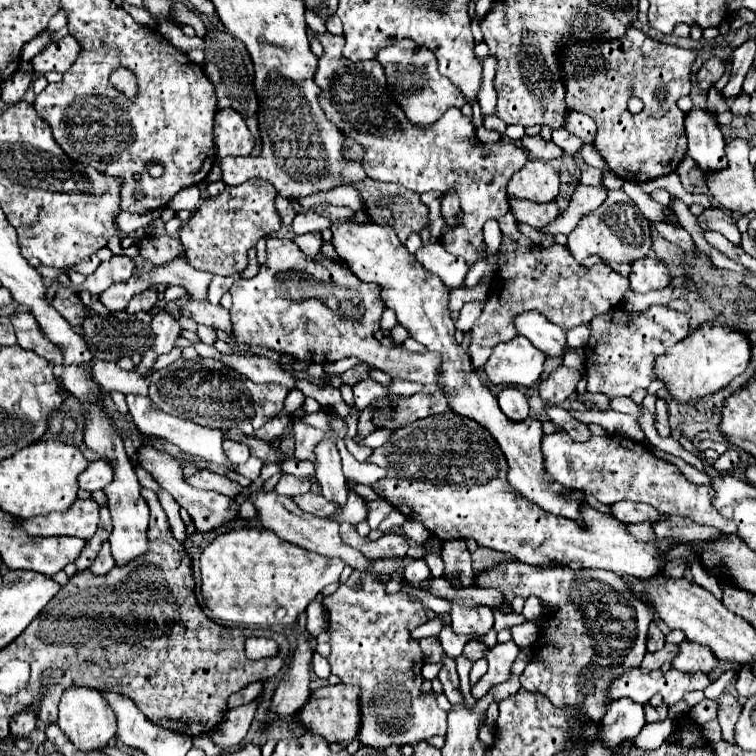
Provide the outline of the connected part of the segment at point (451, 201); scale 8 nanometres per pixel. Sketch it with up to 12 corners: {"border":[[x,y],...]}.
{"border":[[451,189],[443,195],[441,215],[445,225],[457,221],[459,201]]}

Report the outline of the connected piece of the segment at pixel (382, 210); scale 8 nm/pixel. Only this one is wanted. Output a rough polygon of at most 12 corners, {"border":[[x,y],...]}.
{"border":[[357,183],[367,217],[401,241],[421,233],[429,209],[395,183]]}

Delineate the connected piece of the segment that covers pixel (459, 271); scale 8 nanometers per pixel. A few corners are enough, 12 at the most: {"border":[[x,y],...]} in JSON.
{"border":[[441,243],[423,245],[415,259],[447,289],[465,285],[469,265]]}

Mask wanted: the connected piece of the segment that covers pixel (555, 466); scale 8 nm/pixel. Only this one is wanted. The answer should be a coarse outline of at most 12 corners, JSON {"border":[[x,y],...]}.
{"border":[[545,435],[545,469],[599,503],[735,533],[669,461],[623,435]]}

